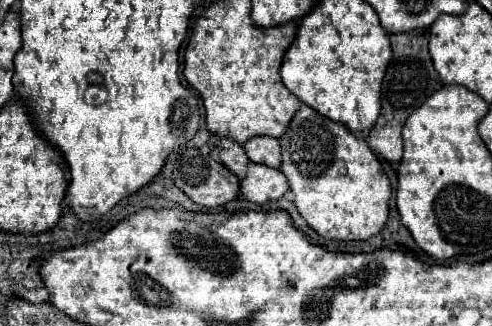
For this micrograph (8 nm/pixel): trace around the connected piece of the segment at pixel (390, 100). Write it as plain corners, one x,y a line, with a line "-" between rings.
409,30
401,34
389,34
393,58
389,62
389,68
383,78
381,86
381,114
375,122
375,126
369,130
367,142
381,158
387,162
399,162
403,154
403,142
401,142
401,130
407,116
419,108
435,90
439,90
443,84
433,68
427,44
429,44
429,32
427,30

